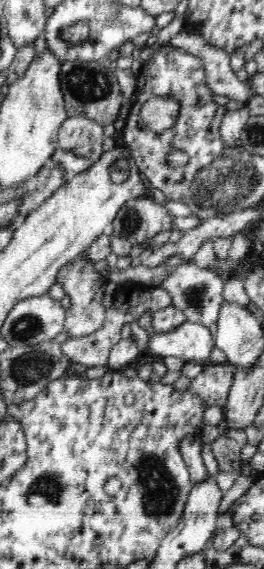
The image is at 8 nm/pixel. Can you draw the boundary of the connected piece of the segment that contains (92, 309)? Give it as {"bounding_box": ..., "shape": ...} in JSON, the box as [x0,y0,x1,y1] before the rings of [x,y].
{"bounding_box":[56,251,106,337],"shape":[[[85,251],[75,258],[71,264],[59,269],[56,281],[61,284],[66,295],[70,298],[71,306],[66,310],[66,320],[64,332],[68,337],[83,337],[93,334],[103,324],[106,316],[106,309],[101,305],[105,296],[104,286],[99,281],[99,272],[91,260],[87,258],[88,252]]]}

